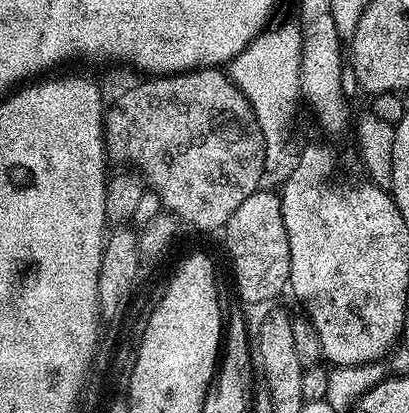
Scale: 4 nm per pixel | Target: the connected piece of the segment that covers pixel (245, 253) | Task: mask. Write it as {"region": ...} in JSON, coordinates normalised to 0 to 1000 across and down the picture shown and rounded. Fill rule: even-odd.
{"region":[[[633,460],[597,479],[548,554],[553,600],[572,637],[572,688],[601,736],[650,736],[689,705],[697,709],[709,685],[709,598],[704,557],[694,557],[689,479],[677,462],[650,462]]]}

